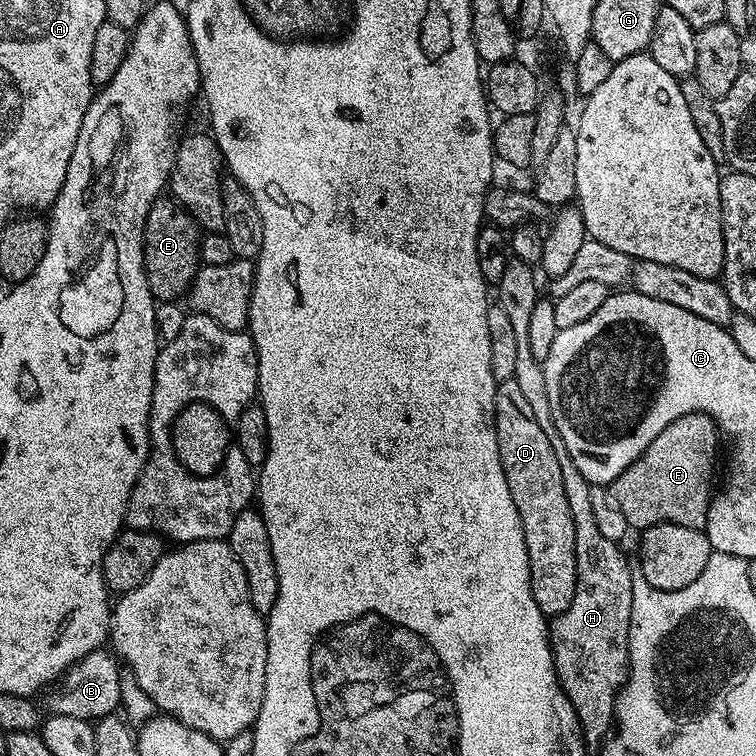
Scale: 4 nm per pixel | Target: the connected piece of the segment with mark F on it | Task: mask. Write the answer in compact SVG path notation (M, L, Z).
M682 414L682 418L674 418L646 450L614 482L607 485L606 491L611 499L611 504L622 512L629 529L645 530L662 523L673 523L676 526L694 527L704 529L708 517L708 507L714 495L712 488L712 475L716 472L716 447L722 441L721 433L716 423L706 414Z

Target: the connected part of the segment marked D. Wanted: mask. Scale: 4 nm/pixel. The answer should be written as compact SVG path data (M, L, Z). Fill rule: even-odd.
M515 378L499 381L496 385L496 437L506 486L510 486L510 498L514 498L518 518L522 518L534 602L538 602L538 610L542 610L545 617L558 617L568 609L570 602L574 602L574 518L570 518L566 490L562 490L562 468L558 466L554 446L550 446L546 430L538 426L534 409Z

